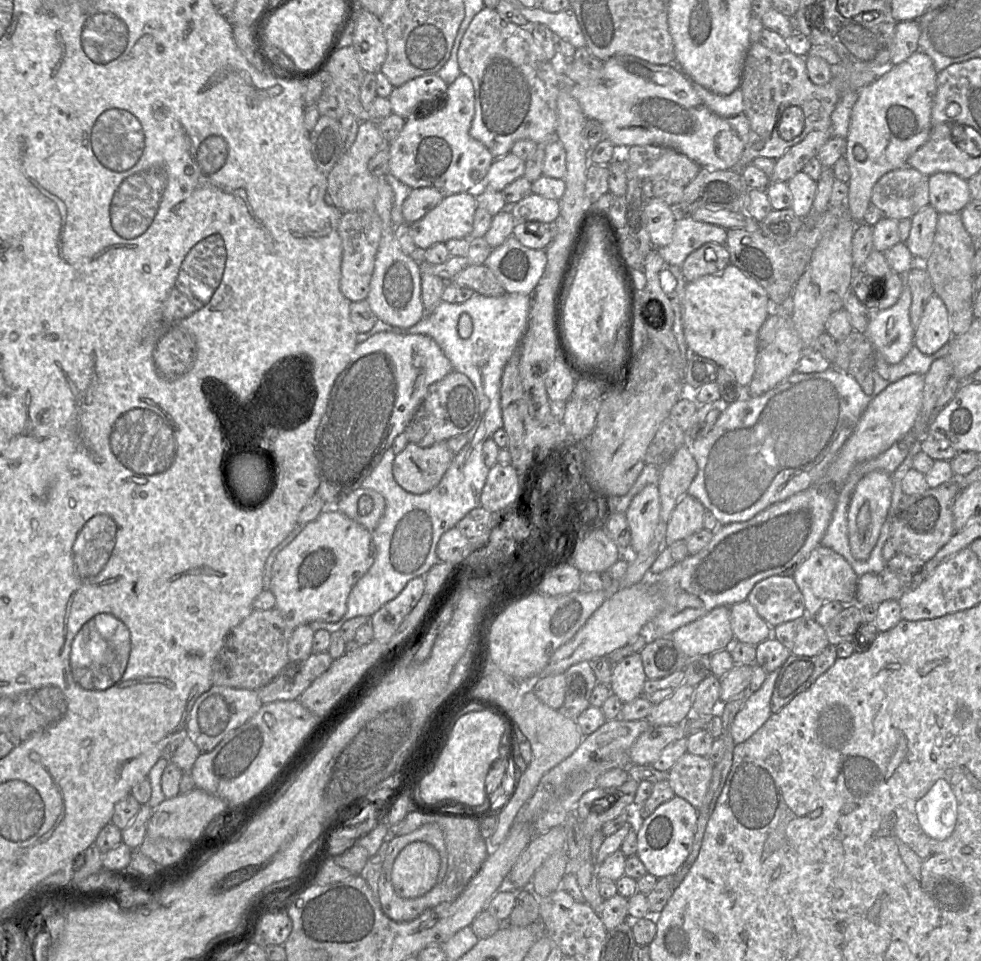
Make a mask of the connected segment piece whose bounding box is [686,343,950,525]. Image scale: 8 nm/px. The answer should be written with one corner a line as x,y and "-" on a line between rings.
947,343
932,355
923,354
913,345
897,364
890,365
889,376
883,379
873,370
873,392
867,395
858,382
847,373
830,367
823,372
794,372
766,393
724,404
712,428
701,438
688,440
686,445
697,464
697,474
687,488
710,511
719,525
748,521
774,503
806,490
817,483
837,457
840,449
853,433
868,404
889,384
911,374
925,375
932,363
949,352

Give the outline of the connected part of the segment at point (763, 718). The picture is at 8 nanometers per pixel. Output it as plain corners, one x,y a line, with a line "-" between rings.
779,669
769,672
762,686
752,692
733,719
730,727
735,744
752,736
770,717
771,697

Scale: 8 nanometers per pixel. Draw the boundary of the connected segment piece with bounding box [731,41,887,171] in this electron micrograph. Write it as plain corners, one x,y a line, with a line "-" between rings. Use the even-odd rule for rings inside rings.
760,41
751,43
739,85
744,103
742,113
750,123
749,140
731,170
741,171
757,157
777,160
811,131
829,130
831,115
840,97
846,91
860,91
881,76
886,67
855,68
851,63
839,62
831,65
831,80
824,85
816,85
808,76
804,57
789,50
776,52
763,46

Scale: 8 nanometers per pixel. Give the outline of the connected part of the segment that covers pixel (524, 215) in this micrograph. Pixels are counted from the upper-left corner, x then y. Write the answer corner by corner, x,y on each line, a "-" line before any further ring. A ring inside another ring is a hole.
530,193
510,206
510,211
516,223
539,222
552,225
559,215
559,200

